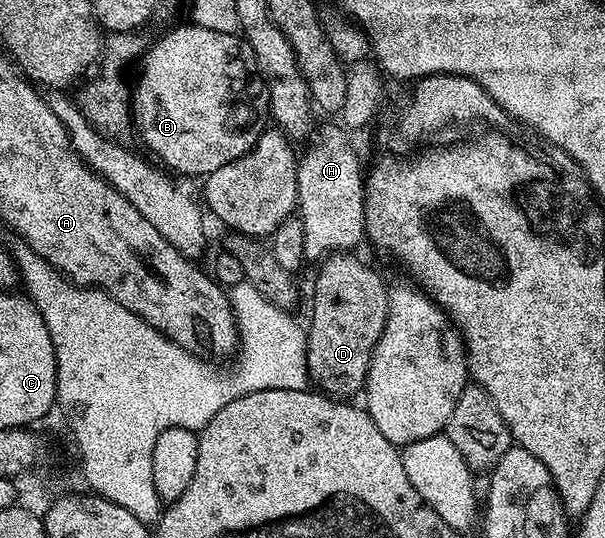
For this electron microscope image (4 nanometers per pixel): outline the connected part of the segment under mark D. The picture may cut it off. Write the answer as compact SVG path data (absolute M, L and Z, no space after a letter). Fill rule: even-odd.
M337 252L323 263L324 266L316 276L316 291L312 294L312 323L307 323L306 333L308 336L308 377L311 385L317 391L323 392L328 396L346 396L342 394L356 394L365 389L368 381L368 369L372 360L378 340L382 336L382 332L386 328L386 320L388 319L388 296L390 293L389 287L384 287L384 282L363 262L360 258L355 258L357 255L352 252Z

